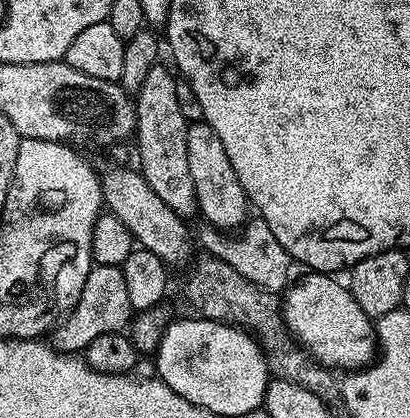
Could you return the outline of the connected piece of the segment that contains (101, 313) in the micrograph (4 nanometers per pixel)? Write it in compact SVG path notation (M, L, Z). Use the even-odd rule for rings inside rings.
M94 264L93 270L87 275L87 283L83 283L83 295L79 295L79 303L52 330L51 344L62 353L80 354L92 341L99 339L99 335L128 330L134 316L120 265Z

